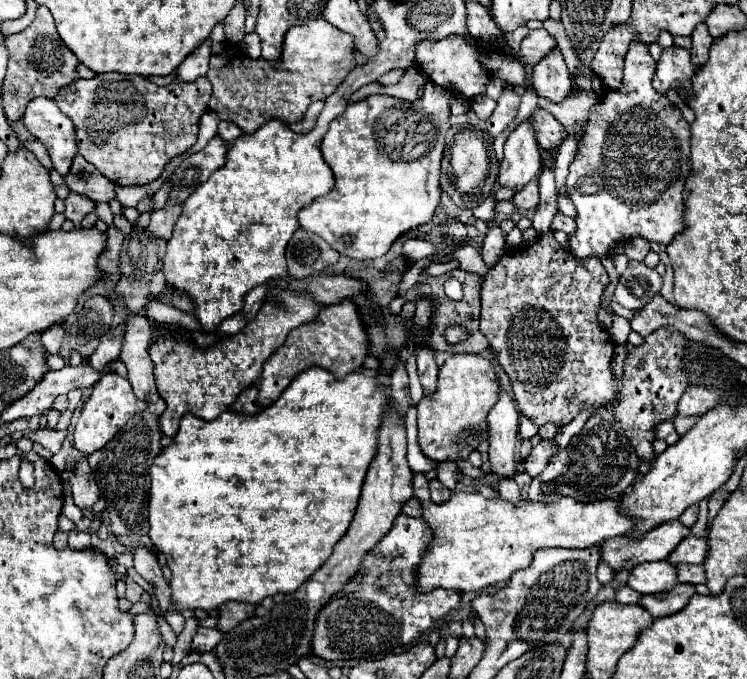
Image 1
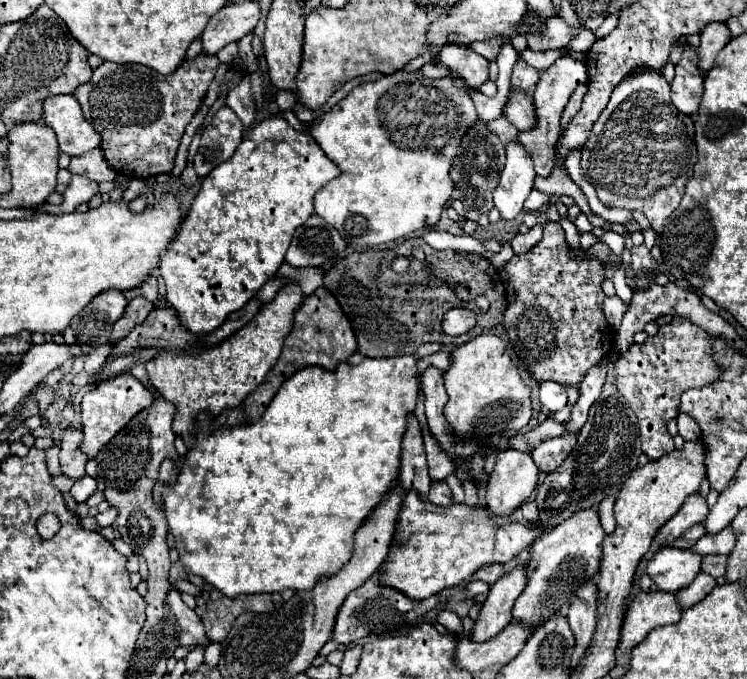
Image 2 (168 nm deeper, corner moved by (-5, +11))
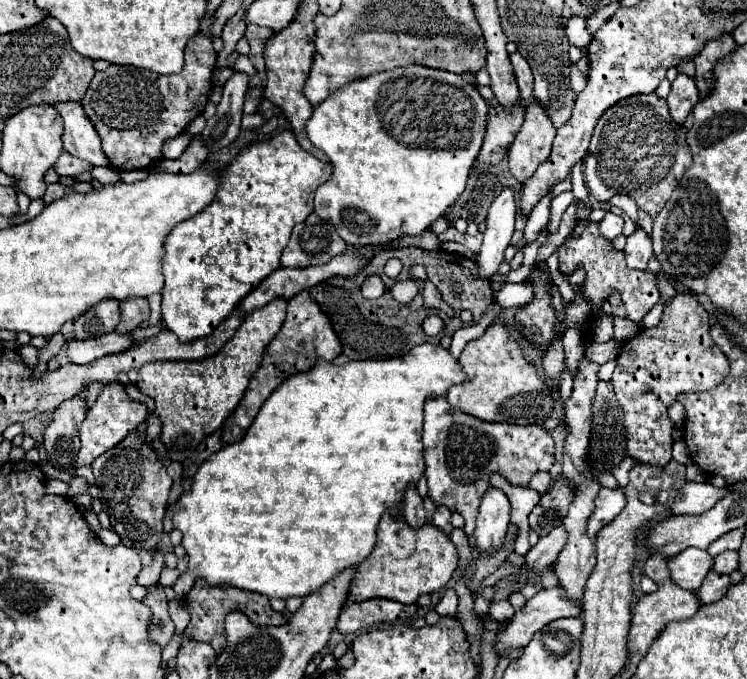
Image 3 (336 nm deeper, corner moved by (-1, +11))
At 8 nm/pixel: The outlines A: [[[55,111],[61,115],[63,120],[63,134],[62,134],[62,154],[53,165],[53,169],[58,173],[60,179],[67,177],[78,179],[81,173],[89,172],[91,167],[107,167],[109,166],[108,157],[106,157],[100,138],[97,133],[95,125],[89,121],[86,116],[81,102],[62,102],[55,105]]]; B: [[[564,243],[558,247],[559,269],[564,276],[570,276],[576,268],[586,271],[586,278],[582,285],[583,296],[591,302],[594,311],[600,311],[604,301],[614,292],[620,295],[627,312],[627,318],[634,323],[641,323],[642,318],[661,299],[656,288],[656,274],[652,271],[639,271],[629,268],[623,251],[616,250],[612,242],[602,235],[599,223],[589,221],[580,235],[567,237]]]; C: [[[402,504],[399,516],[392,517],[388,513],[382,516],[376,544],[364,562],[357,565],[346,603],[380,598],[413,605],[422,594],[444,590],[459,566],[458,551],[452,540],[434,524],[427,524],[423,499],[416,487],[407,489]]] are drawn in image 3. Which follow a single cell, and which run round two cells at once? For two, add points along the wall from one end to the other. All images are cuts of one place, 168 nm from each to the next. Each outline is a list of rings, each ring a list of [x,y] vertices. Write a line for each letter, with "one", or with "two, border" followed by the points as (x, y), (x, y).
A: two, border (62, 150), (86, 160), (92, 166)
B: one
C: two, border (402, 513), (403, 519), (410, 526), (418, 527), (424, 523), (426, 524)

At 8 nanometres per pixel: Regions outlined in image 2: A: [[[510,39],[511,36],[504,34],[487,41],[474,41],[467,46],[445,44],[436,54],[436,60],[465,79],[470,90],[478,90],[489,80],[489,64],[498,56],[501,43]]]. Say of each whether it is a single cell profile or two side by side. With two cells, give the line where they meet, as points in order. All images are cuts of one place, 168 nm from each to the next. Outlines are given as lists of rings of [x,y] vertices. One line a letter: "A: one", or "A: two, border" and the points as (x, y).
A: two, border (466, 46), (482, 54), (490, 61)

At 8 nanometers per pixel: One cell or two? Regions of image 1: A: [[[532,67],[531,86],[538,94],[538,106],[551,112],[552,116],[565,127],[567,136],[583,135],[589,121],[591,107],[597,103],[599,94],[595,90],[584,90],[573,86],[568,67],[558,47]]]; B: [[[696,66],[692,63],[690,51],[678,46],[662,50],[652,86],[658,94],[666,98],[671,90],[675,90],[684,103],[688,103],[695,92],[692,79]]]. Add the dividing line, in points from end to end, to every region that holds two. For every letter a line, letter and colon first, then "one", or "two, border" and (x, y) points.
A: two, border (575, 88), (558, 102), (550, 102), (545, 98), (539, 98)
B: one

